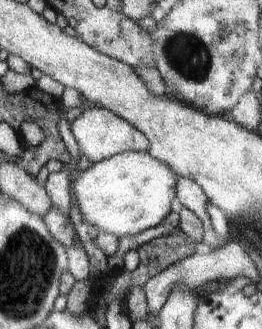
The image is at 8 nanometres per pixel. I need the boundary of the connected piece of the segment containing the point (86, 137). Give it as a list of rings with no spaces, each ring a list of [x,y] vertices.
[[[98,105],[86,106],[82,116],[72,123],[71,131],[78,143],[79,151],[93,164],[127,151],[147,152],[149,150],[148,138],[137,127],[113,111]]]

